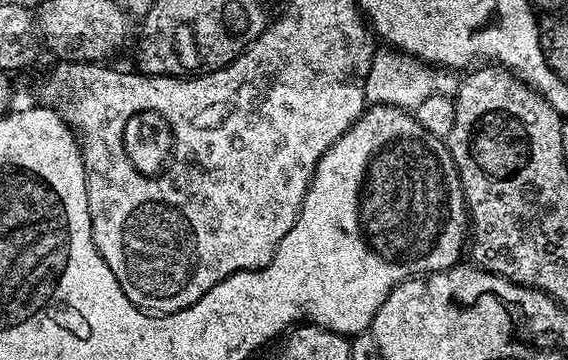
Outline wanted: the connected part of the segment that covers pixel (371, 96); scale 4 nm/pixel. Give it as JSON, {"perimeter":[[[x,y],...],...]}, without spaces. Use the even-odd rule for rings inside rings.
{"perimeter":[[[395,49],[383,50],[377,50],[373,54],[370,73],[366,77],[365,104],[400,107],[403,111],[412,113],[418,105],[422,105],[422,101],[427,101],[430,97],[455,96],[460,90],[461,76],[459,74],[429,65],[417,59],[415,55],[405,55],[404,52]]]}

